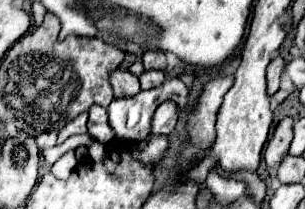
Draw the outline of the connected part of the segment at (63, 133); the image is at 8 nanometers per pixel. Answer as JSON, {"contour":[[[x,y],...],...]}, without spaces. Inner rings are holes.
{"contour":[[[87,113],[77,115],[73,121],[69,121],[61,131],[59,131],[59,139],[57,143],[63,143],[67,137],[75,135],[75,133],[87,133]]]}

